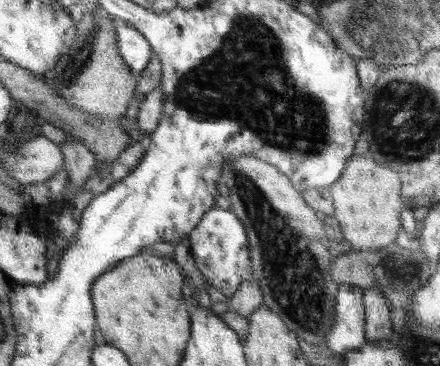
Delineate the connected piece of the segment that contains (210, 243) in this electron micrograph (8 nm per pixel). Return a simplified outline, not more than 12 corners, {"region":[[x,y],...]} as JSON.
{"region":[[215,205],[186,240],[228,299],[254,280],[246,230]]}

